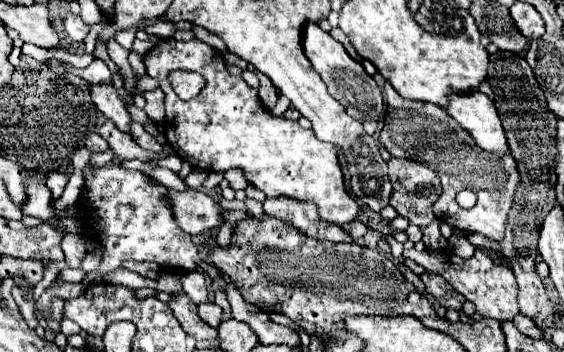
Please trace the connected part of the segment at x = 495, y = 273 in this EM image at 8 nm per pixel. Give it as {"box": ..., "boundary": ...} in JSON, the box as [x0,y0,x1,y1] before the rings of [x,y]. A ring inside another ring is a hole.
{"box":[403,250,519,322],"boundary":[[[403,250],[403,256],[409,258],[411,262],[423,266],[425,270],[441,274],[459,294],[463,294],[469,302],[475,304],[477,312],[485,318],[495,318],[497,322],[507,322],[513,320],[519,314],[517,306],[517,282],[509,266],[505,264],[495,264],[483,250],[475,250],[471,258],[461,258],[453,254],[451,250]]]}

